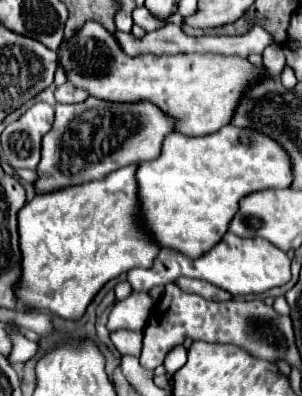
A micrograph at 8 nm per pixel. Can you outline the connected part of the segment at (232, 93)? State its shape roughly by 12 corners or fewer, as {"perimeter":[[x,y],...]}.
{"perimeter":[[89,20],[59,46],[67,82],[153,102],[175,132],[229,124],[263,70],[219,54],[130,57]]}

